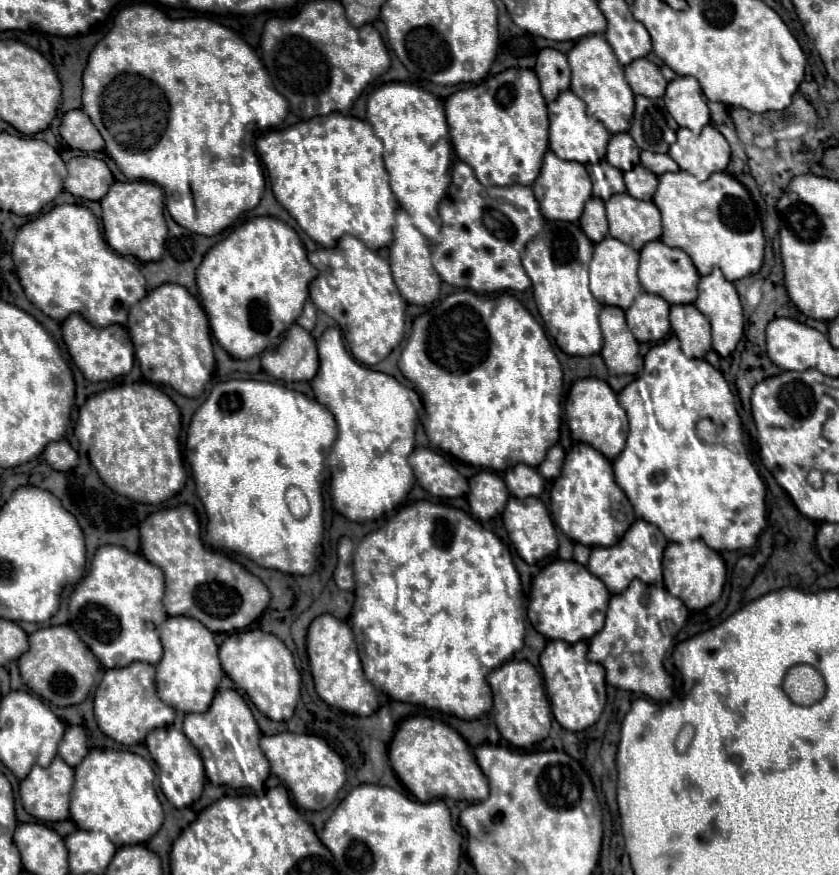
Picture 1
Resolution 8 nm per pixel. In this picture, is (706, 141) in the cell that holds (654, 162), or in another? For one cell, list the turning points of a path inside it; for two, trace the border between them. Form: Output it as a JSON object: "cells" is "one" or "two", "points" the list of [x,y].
{"cells":"two","points":[[668,153],[669,156],[671,156],[671,158],[673,158],[673,160],[677,162],[680,170]]}

